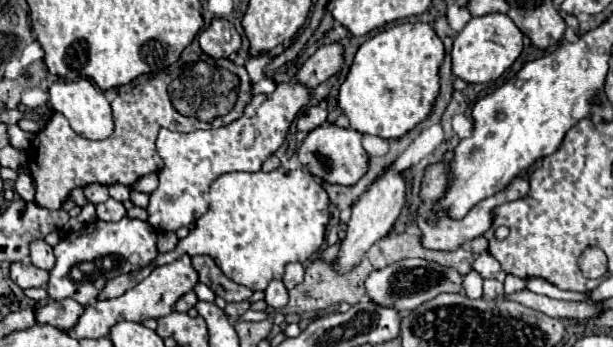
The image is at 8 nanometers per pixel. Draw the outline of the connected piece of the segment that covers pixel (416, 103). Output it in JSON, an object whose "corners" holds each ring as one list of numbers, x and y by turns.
{"corners":[[398,24,360,46,354,64,340,86,338,104,350,120,350,126,362,134,398,140,424,118,428,118,438,96,438,70,444,60,444,46,430,24]]}

